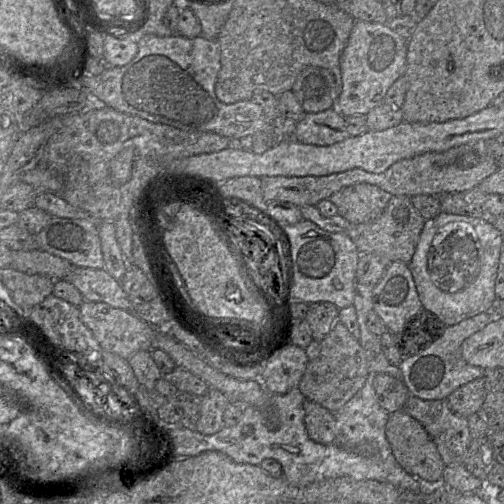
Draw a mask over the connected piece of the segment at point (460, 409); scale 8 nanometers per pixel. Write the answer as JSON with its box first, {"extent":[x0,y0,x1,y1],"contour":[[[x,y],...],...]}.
{"extent":[446,377,484,418],"contour":[[[479,377],[455,389],[446,402],[454,413],[467,418],[482,408],[484,399],[484,378]]]}

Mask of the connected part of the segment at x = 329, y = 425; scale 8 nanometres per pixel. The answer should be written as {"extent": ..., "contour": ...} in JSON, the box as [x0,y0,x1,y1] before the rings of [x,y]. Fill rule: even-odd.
{"extent":[304,401,337,444],"contour":[[[304,401],[304,423],[309,437],[317,443],[331,444],[337,437],[334,413],[313,401]]]}

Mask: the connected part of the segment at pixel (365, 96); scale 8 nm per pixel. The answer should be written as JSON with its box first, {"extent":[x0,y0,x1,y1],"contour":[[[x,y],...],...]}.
{"extent":[335,20,407,116],"contour":[[[357,20],[340,57],[342,91],[335,107],[344,116],[367,115],[383,103],[390,86],[405,74],[407,40],[387,24]]]}

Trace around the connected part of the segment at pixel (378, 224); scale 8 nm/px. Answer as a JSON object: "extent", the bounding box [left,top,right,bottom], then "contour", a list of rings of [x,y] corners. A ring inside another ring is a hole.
{"extent":[353,196,425,264],"contour":[[[392,196],[383,212],[373,221],[353,226],[353,239],[358,251],[372,253],[387,263],[401,261],[408,264],[415,252],[425,219],[417,212],[408,196]]]}

